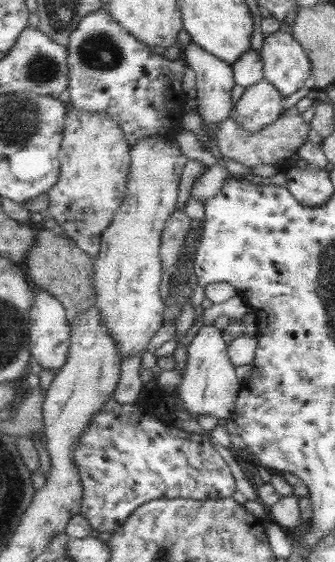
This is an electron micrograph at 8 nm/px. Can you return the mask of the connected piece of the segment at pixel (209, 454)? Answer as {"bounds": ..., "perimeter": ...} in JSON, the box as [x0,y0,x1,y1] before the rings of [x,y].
{"bounds":[75,390,237,533],"perimeter":[[[158,390],[157,396],[152,401],[142,403],[133,402],[119,404],[111,398],[102,412],[98,413],[92,424],[82,435],[76,447],[75,459],[82,477],[84,496],[81,504],[81,512],[91,523],[93,530],[98,532],[113,533],[123,527],[127,519],[133,513],[149,501],[159,499],[191,498],[199,501],[217,500],[219,498],[233,497],[237,493],[235,477],[231,475],[229,465],[213,447],[211,439],[205,435],[187,433],[183,429],[177,429],[173,423],[165,425],[165,431],[159,431],[165,423],[169,423],[169,417],[165,417],[157,408],[158,399],[163,398]]]}

